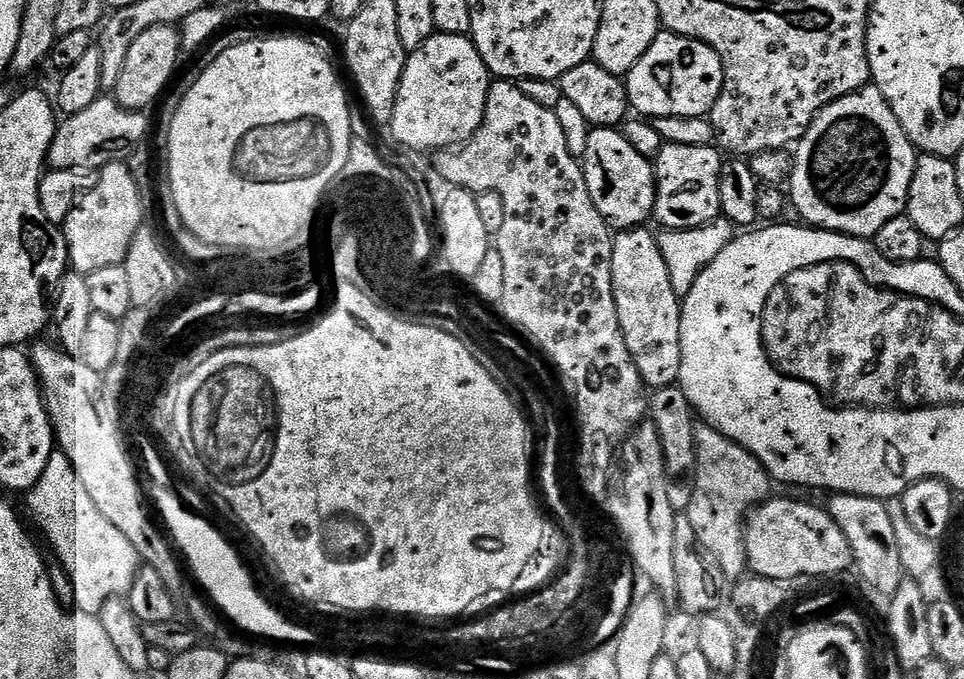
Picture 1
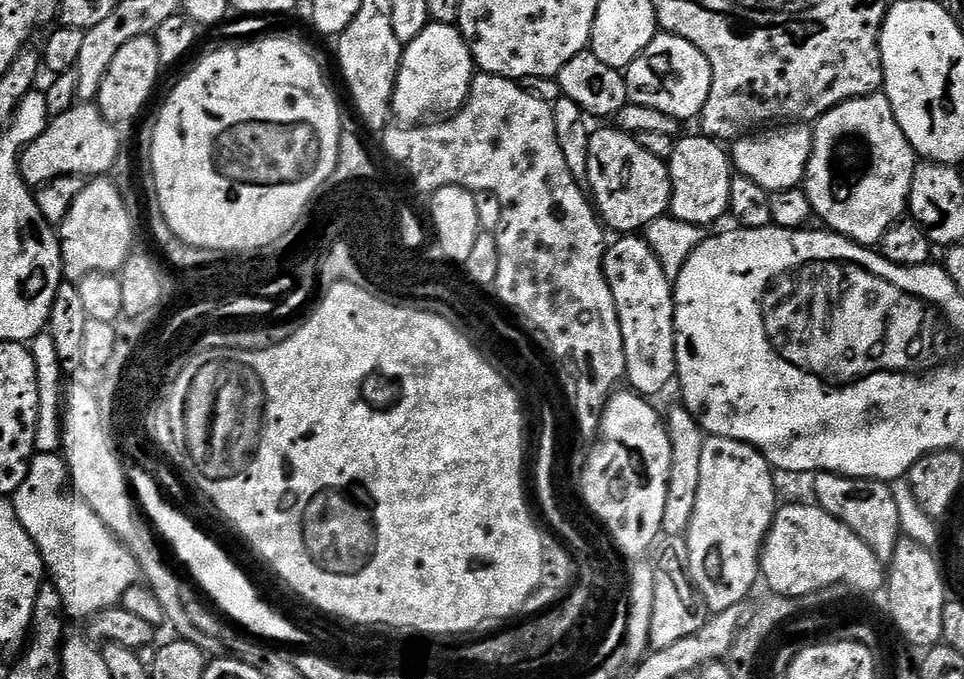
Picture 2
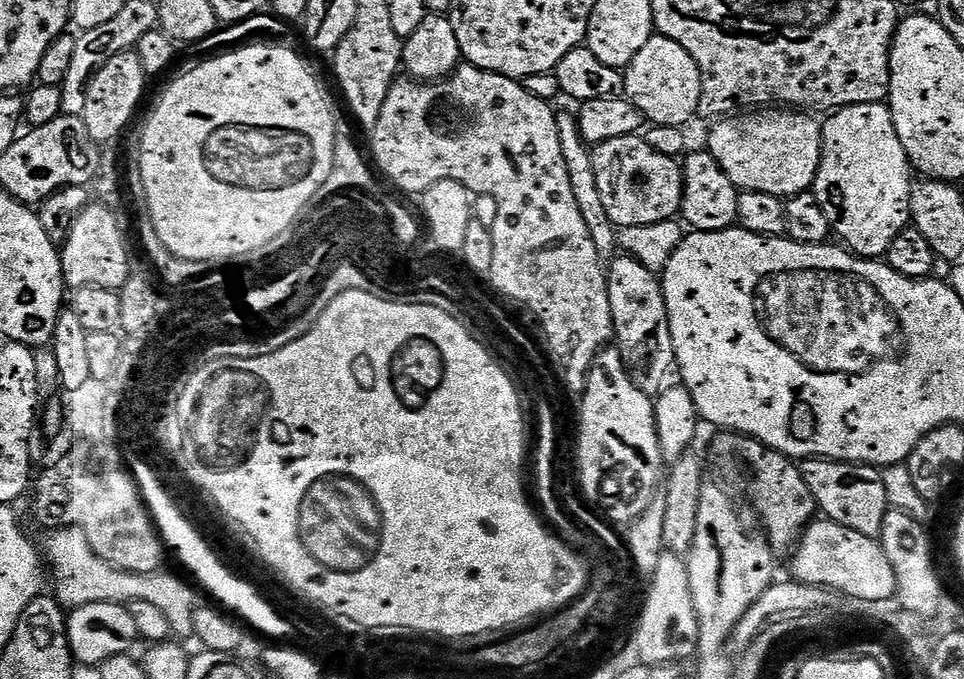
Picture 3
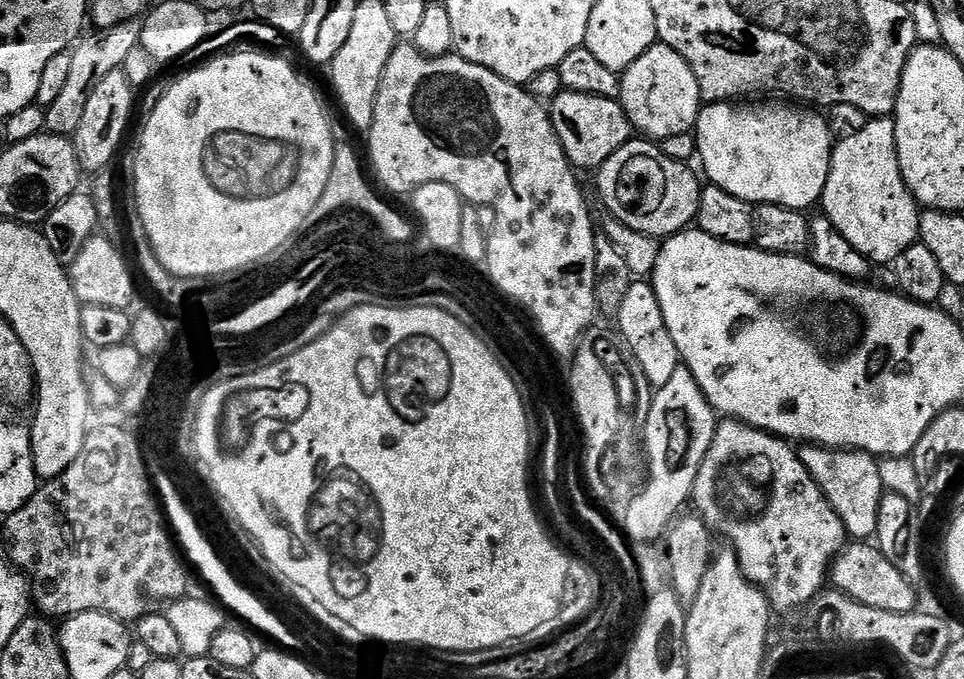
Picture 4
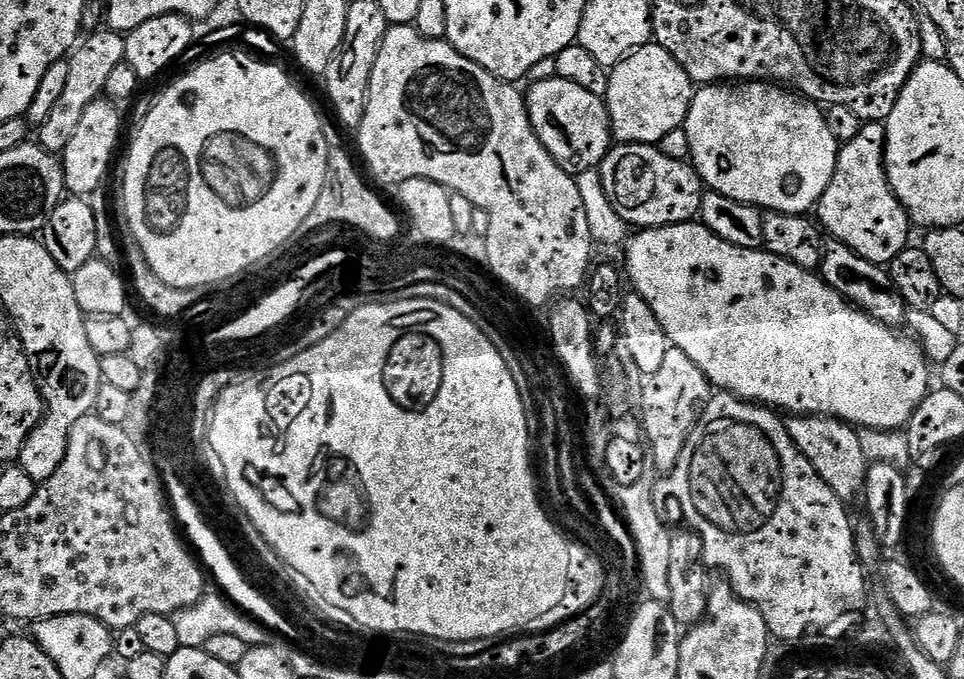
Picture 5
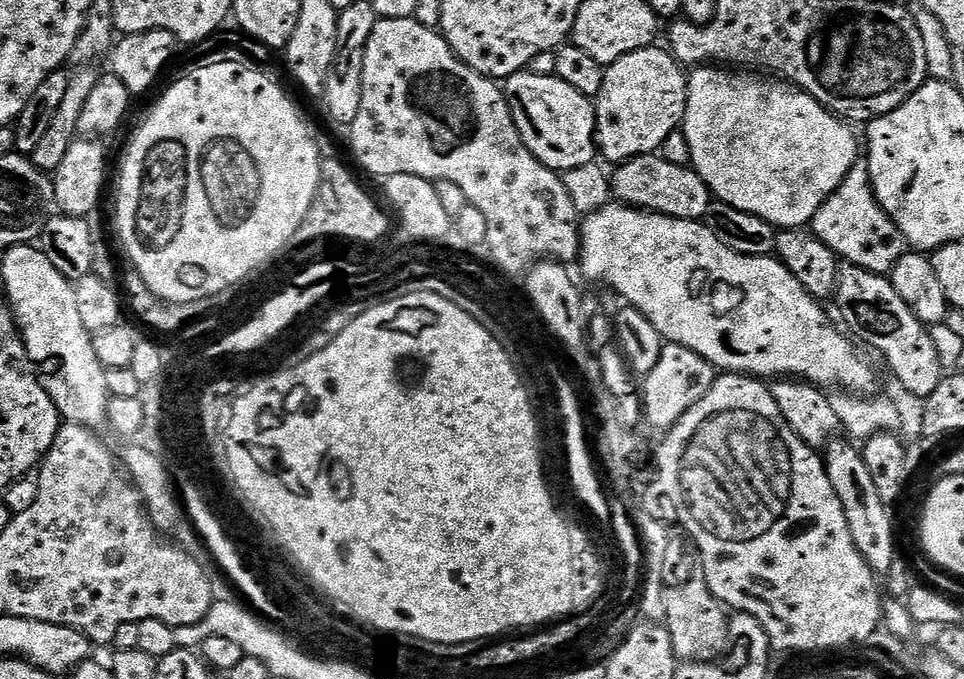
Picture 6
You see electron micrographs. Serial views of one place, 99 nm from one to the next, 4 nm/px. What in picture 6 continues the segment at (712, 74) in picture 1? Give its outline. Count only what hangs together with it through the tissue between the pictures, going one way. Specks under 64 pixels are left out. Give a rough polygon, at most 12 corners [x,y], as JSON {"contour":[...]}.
{"contour":[[671,51],[607,65],[594,103],[609,165],[659,153],[683,125]]}

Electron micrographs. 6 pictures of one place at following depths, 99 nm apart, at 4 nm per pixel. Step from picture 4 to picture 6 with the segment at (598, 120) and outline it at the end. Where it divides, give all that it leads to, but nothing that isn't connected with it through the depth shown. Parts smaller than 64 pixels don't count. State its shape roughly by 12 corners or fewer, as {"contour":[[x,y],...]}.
{"contour":[[515,72],[504,97],[552,172],[597,159],[596,105],[556,76]]}

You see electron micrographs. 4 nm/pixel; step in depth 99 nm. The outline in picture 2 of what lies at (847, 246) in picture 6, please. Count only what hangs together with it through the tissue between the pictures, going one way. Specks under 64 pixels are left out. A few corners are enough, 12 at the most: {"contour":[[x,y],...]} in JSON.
{"contour":[[883,94],[815,121],[803,189],[847,240],[905,215],[916,151]]}

